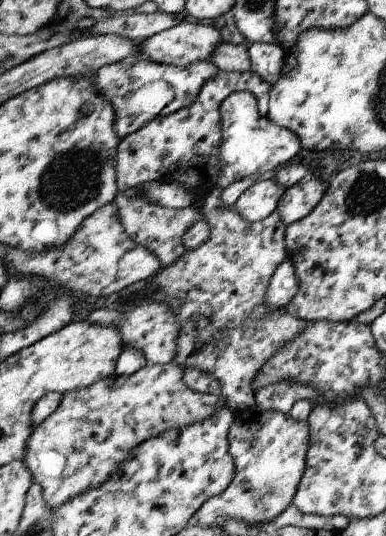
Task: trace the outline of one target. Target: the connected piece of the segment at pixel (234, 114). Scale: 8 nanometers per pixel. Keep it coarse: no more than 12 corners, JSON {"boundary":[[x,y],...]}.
{"boundary":[[249,91],[221,106],[216,187],[257,178],[302,150]]}

